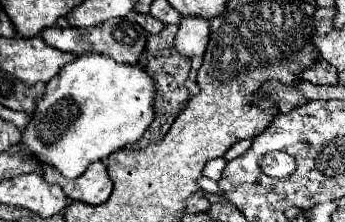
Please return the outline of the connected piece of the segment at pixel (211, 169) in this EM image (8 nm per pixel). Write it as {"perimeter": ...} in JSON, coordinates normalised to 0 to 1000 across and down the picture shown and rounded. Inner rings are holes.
{"perimeter":[[[632,707],[632,716],[603,725],[597,752],[591,752],[591,788],[609,797],[609,806],[620,806],[620,815],[632,815],[632,806],[643,797],[643,770],[649,770],[655,734],[661,734],[661,725],[655,725],[649,707]]]}

